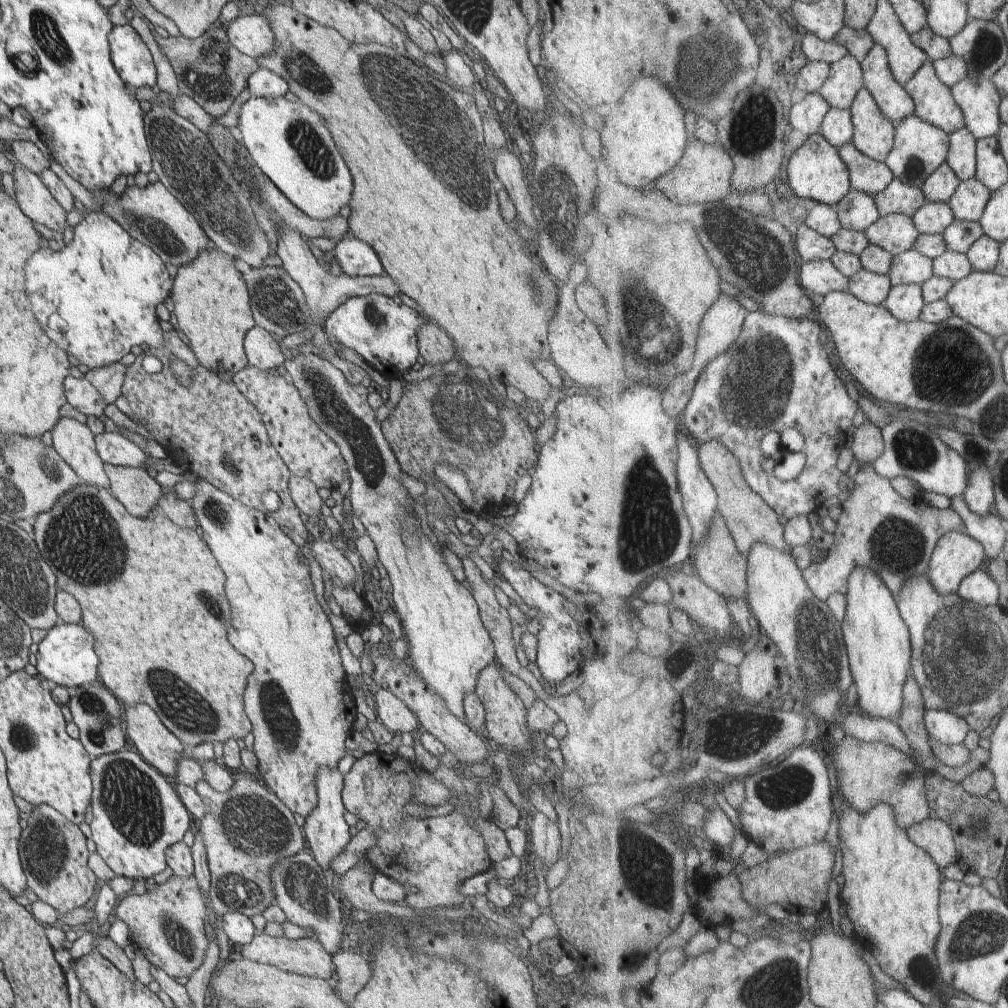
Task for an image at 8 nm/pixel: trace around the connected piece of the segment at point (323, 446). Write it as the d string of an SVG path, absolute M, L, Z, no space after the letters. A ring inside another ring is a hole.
M250 364L233 376L233 383L260 413L272 446L292 475L311 480L326 490L340 486L347 473L344 457L336 443L310 418L305 400L292 383L277 372L263 371Z

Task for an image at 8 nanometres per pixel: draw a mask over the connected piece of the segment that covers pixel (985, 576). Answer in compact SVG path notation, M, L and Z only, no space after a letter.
M987 567L965 578L960 587L961 595L968 600L985 605L1001 605L1003 590L1001 584L992 576Z

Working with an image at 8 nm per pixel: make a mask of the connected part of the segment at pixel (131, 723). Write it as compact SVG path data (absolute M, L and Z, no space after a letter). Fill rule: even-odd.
M138 703L134 705L122 706L124 731L128 734L128 738L134 742L134 746L143 759L151 764L157 771L160 771L169 779L174 778L177 769L177 764L182 760L181 754L184 750L184 744L179 738L170 732L153 708L150 708L146 703Z

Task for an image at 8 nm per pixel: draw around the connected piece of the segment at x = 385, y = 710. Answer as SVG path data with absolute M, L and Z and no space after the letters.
M374 689L377 720L390 733L412 732L420 726L416 715L388 689Z

